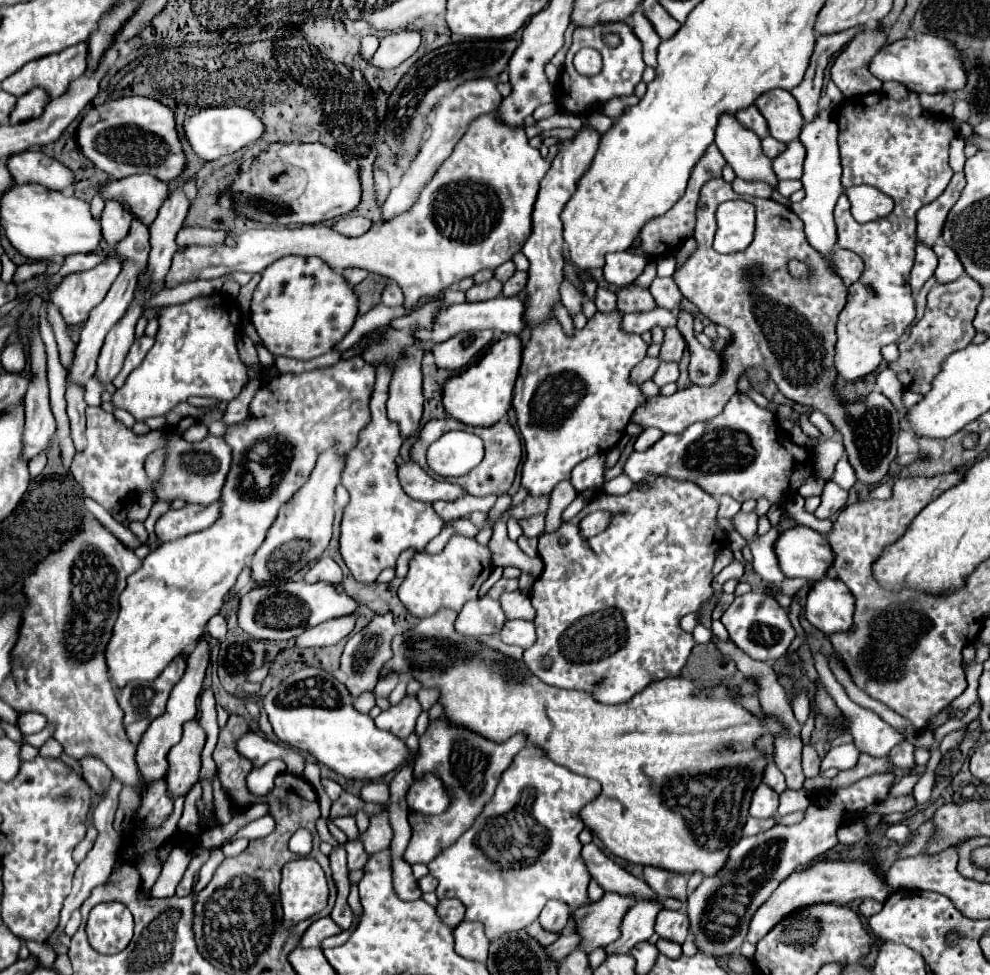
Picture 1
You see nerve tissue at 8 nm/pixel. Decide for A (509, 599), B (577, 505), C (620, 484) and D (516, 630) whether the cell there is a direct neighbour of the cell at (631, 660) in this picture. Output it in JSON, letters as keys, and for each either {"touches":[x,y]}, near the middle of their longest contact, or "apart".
{"A":{"touches":[532,605]},"B":{"touches":[575,515]},"C":{"touches":[618,493]},"D":{"touches":[535,635]}}

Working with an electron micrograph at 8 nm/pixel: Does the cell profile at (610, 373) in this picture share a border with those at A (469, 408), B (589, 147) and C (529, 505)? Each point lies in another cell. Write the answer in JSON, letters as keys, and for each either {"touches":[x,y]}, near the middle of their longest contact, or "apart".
{"A":{"touches":[518,372]},"B":{"touches":[540,322]},"C":{"touches":[538,496]}}

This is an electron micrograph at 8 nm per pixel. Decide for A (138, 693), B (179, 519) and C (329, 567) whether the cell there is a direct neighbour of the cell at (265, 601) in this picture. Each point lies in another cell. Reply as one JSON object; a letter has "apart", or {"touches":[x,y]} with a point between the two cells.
{"A":"apart","B":"apart","C":{"touches":[321,581]}}

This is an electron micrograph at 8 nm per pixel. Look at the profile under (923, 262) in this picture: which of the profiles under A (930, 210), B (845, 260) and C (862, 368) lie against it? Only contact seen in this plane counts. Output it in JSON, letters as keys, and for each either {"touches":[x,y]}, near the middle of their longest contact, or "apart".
{"A":{"touches":[924,243]},"B":"apart","C":{"touches":[911,269]}}

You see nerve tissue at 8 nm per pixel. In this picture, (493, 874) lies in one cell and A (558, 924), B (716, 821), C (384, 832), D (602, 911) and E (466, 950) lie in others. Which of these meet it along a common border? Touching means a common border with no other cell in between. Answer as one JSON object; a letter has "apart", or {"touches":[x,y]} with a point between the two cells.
{"A":{"touches":[554,899]},"B":{"touches":[573,772]},"C":"apart","D":{"touches":[581,906]},"E":{"touches":[482,927]}}

